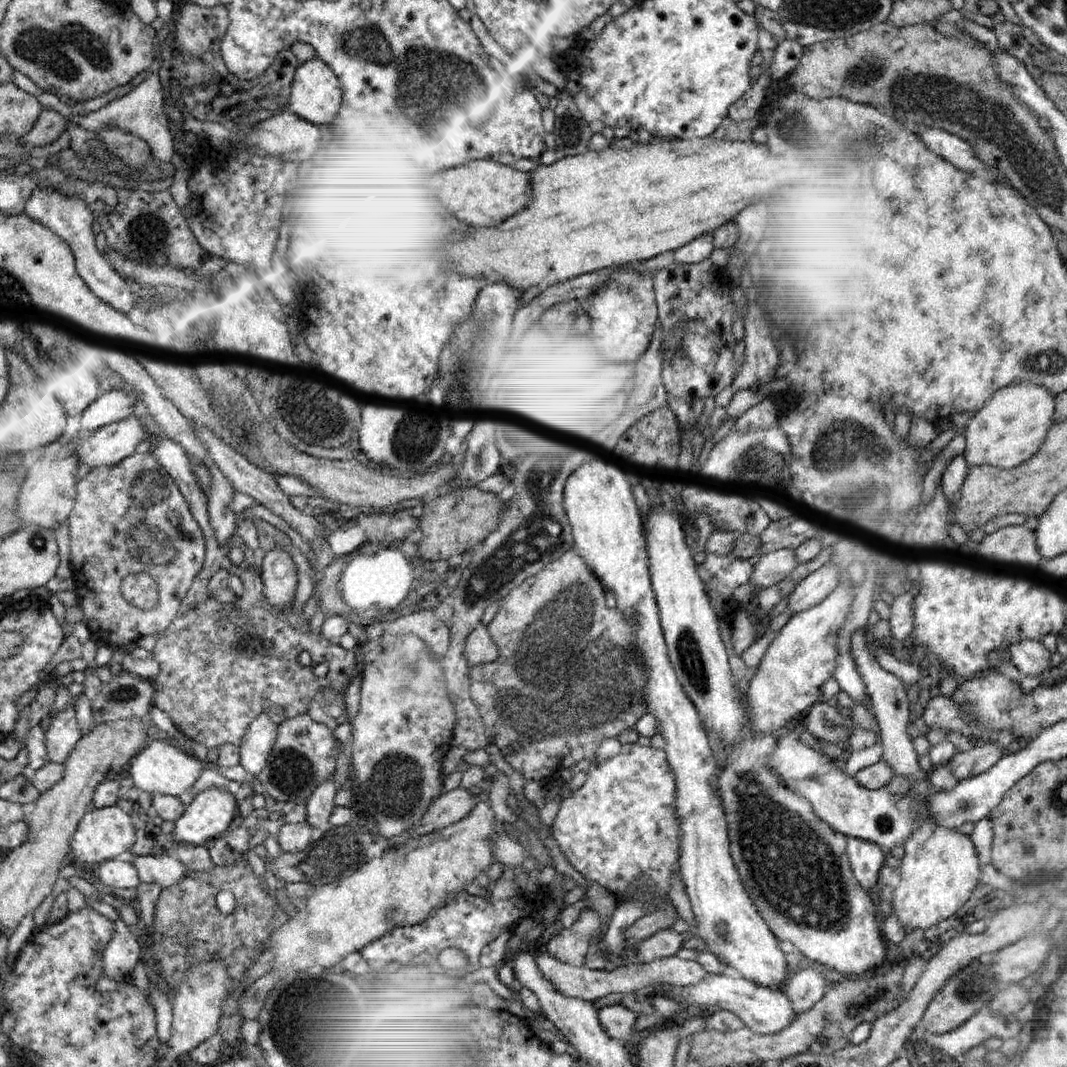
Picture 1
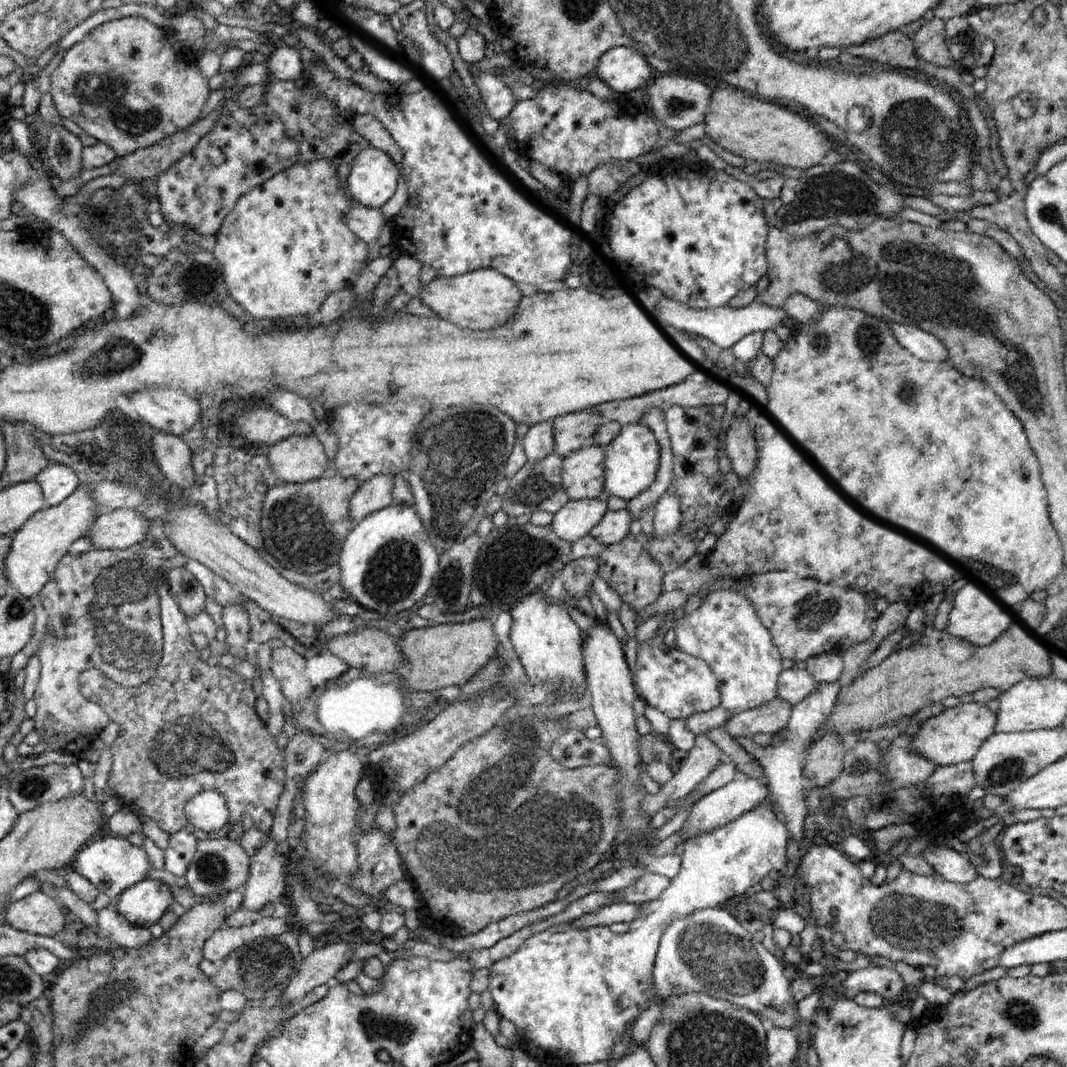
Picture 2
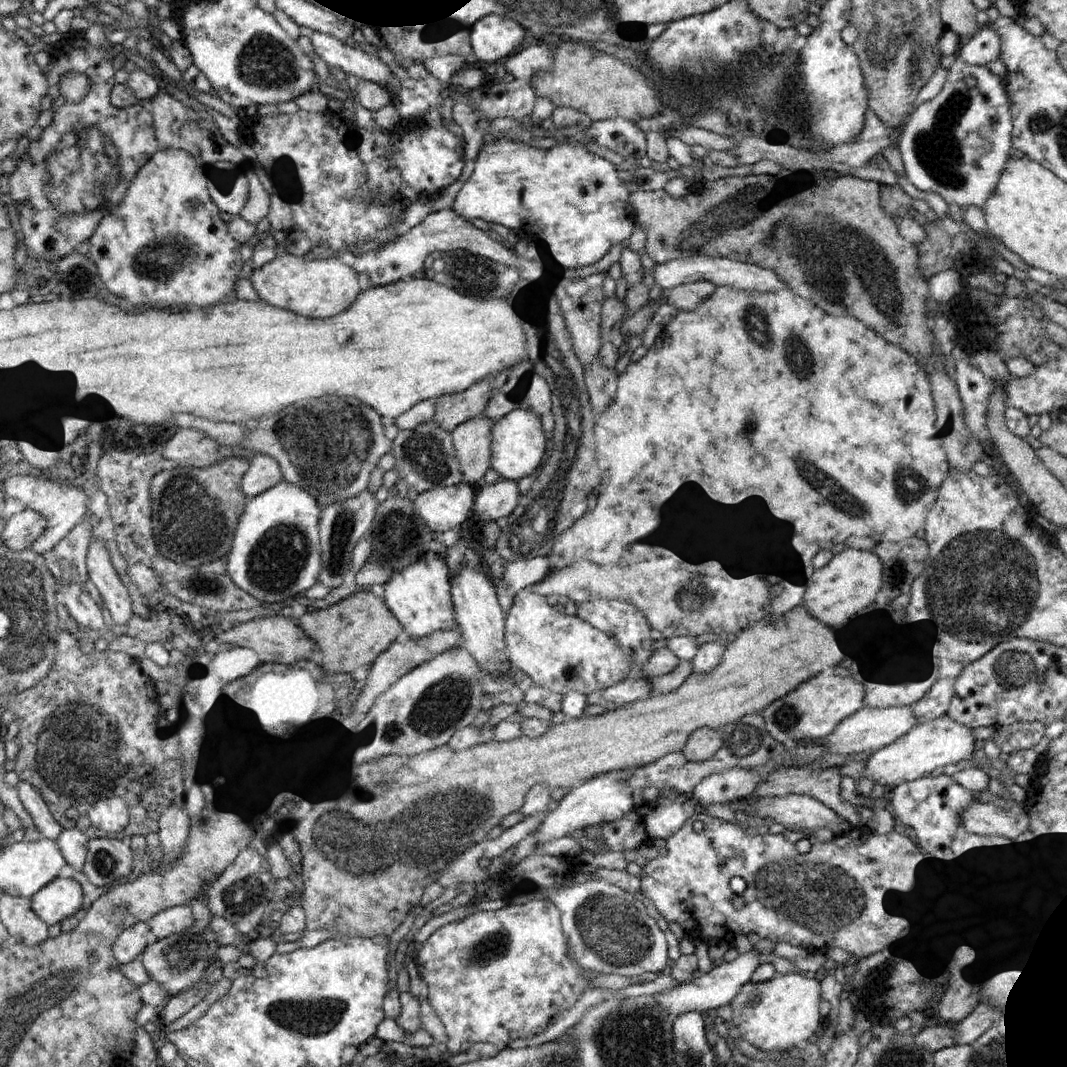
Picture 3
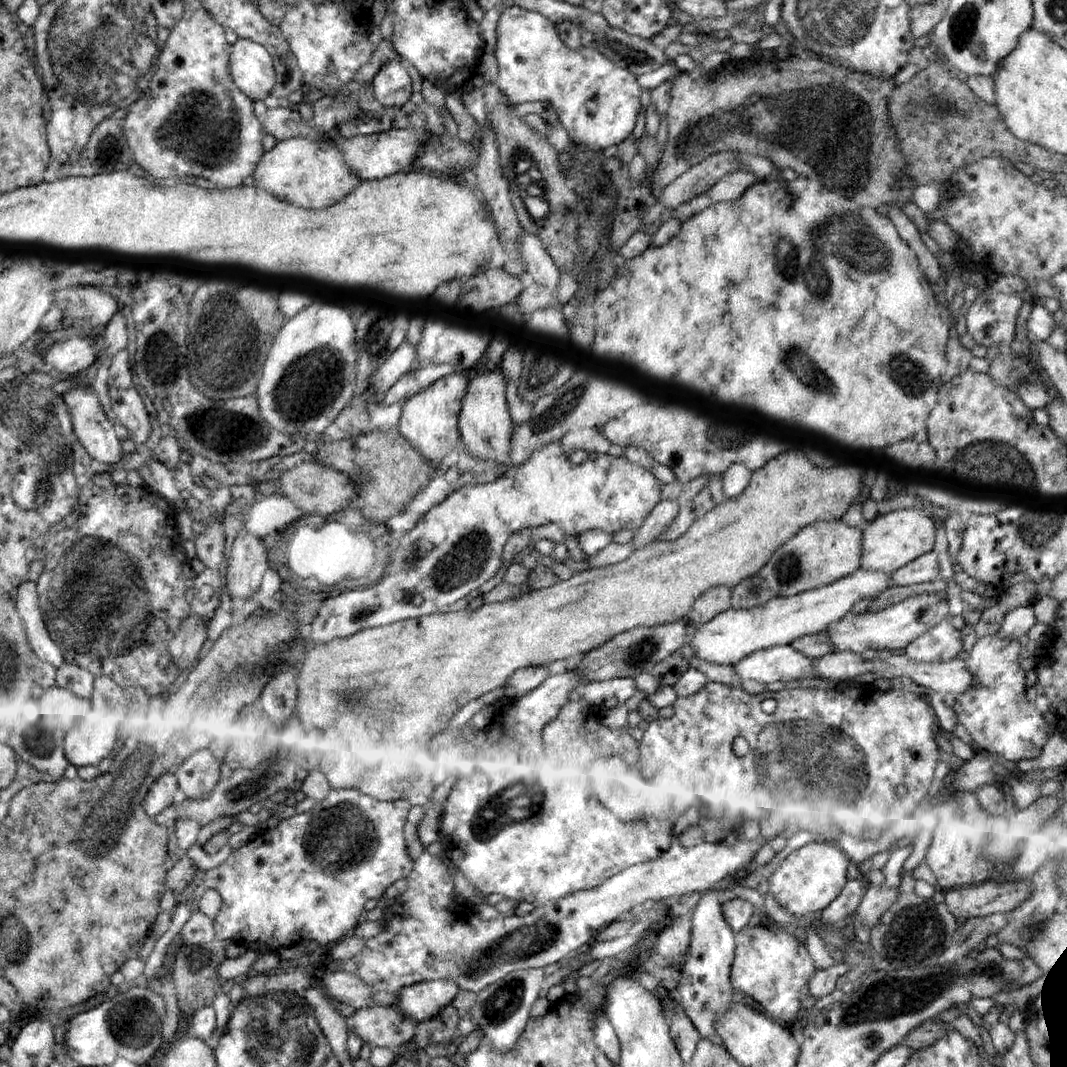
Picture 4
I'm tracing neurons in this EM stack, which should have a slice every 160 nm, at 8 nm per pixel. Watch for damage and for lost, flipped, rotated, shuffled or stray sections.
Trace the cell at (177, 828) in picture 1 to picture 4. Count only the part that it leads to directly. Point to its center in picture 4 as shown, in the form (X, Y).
(86, 747)

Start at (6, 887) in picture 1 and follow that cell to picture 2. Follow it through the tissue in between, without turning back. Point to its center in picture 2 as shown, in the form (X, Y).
(47, 838)

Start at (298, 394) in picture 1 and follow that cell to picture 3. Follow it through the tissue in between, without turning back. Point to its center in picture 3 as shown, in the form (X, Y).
(196, 512)

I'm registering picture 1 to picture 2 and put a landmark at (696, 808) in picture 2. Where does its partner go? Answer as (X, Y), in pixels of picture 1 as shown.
(754, 626)

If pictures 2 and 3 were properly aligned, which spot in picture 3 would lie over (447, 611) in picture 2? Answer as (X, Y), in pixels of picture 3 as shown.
(330, 601)

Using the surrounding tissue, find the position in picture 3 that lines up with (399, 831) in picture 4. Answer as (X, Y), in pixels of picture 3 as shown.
(381, 972)

